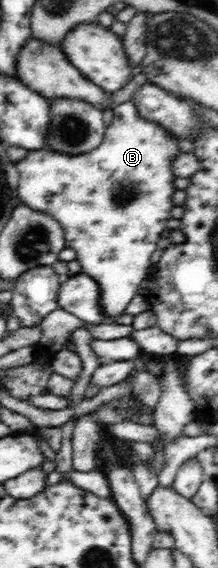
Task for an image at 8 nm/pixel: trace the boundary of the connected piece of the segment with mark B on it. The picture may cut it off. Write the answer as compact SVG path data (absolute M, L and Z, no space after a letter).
M132 99L112 108L114 120L106 127L105 137L99 147L92 149L89 153L81 153L75 155L67 155L66 153L57 153L43 150L28 150L27 155L16 162L16 168L19 172L18 196L20 201L28 205L33 211L44 211L51 217L54 217L63 228L65 245L76 253L76 260L81 265L81 273L92 277L100 287L100 304L102 312L107 317L107 322L111 322L110 317L123 315L127 305L135 295L138 294L139 285L142 281L150 277L149 266L151 265L151 257L157 249L156 243L159 241L161 232L166 227L169 218L169 211L175 205L171 201L171 196L177 191L173 184L174 173L171 171L172 161L182 153L177 147L177 138L171 136L171 131L165 129L162 125L154 121L147 121L138 114L138 109L132 103Z

